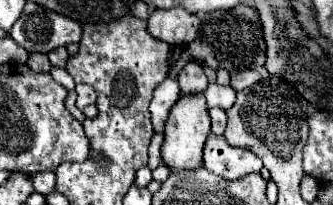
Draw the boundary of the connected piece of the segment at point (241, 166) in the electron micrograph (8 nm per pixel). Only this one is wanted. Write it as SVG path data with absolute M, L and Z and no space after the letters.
M210 135L204 145L204 167L228 181L260 173L262 161L248 149L232 147L224 137Z

